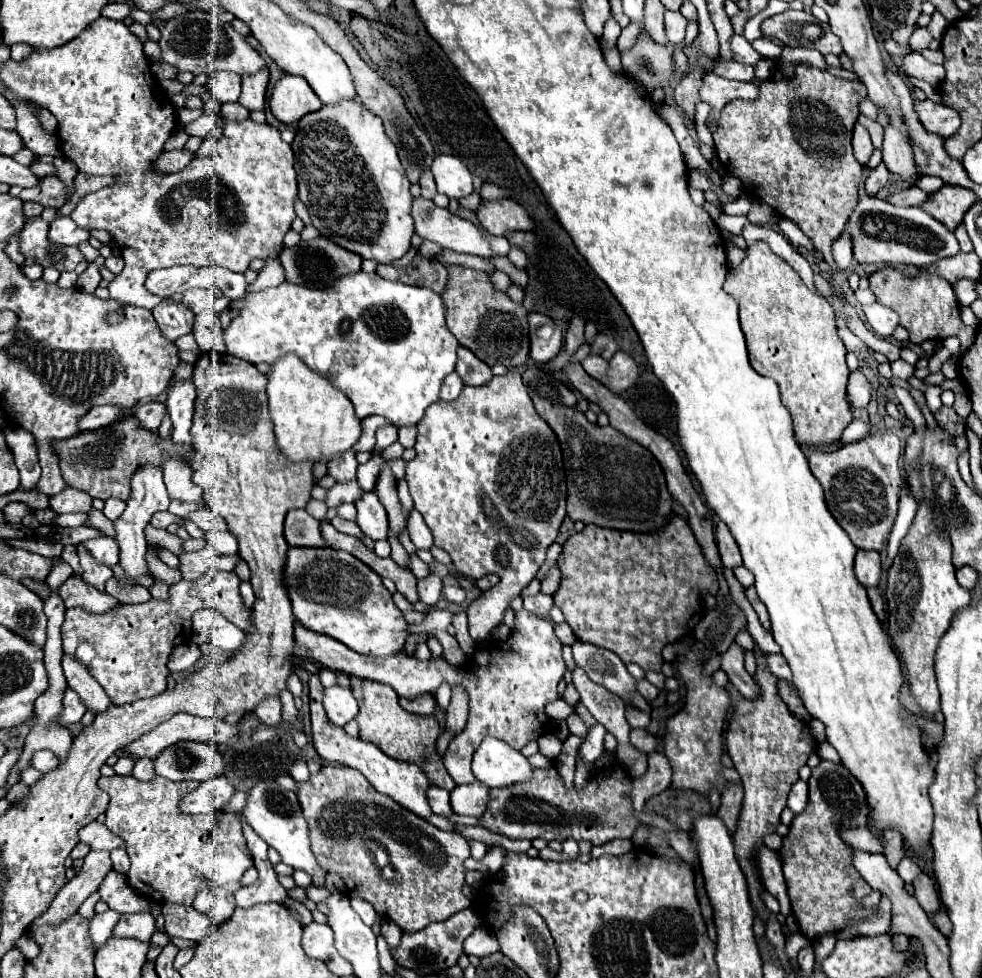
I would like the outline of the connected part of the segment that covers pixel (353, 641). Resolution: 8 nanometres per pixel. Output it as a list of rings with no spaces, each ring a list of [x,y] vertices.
[[[289,548],[283,568],[283,584],[293,604],[295,622],[317,634],[331,636],[351,650],[367,656],[387,656],[401,650],[407,638],[407,622],[401,610],[393,604],[391,592],[381,584],[381,578],[355,556],[333,548]]]

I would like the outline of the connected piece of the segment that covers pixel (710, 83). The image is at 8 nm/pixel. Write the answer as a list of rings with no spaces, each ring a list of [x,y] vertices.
[[[705,74],[703,84],[699,88],[699,96],[703,102],[711,104],[712,112],[706,120],[706,124],[716,126],[719,120],[719,112],[721,108],[735,100],[735,98],[743,98],[743,100],[755,100],[757,98],[757,84],[751,82],[735,82],[735,80],[725,80],[719,78],[715,74]]]

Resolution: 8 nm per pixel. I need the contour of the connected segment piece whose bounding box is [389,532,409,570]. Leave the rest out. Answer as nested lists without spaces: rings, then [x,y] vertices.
[[[389,532],[389,542],[391,542],[391,558],[393,558],[399,566],[403,566],[403,568],[409,570],[409,554],[407,554],[405,548],[391,536],[391,532]]]

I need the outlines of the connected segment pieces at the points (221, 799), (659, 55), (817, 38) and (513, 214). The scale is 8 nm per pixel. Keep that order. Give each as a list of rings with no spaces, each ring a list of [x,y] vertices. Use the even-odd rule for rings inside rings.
[[[215,776],[203,782],[195,792],[187,794],[181,802],[181,810],[185,814],[213,814],[225,812],[231,796],[235,794],[235,786],[225,776]]]
[[[637,38],[637,44],[621,54],[623,70],[637,78],[651,94],[655,88],[667,88],[673,76],[671,48],[653,42],[651,38]]]
[[[787,10],[783,14],[771,16],[761,24],[763,36],[777,38],[791,48],[813,48],[821,54],[843,54],[839,38],[831,32],[829,24],[819,22],[813,14]]]
[[[509,198],[481,200],[475,214],[481,226],[495,236],[507,236],[511,232],[525,232],[525,230],[533,230],[535,226],[533,220],[527,216],[527,212]]]

